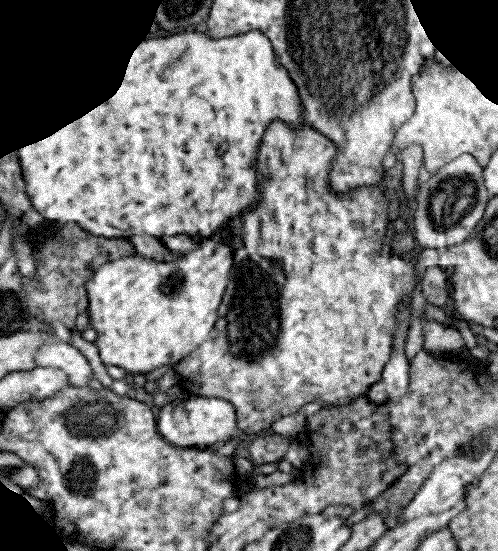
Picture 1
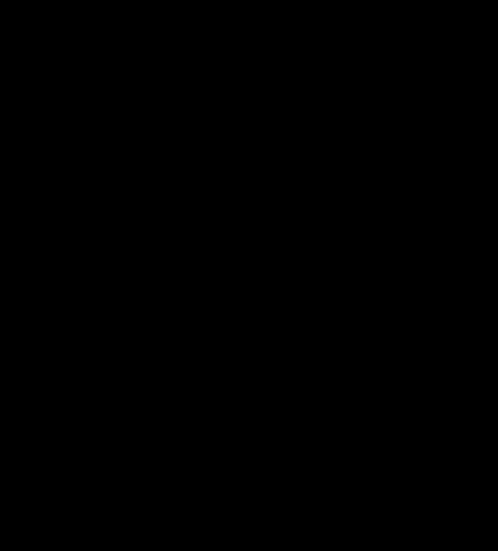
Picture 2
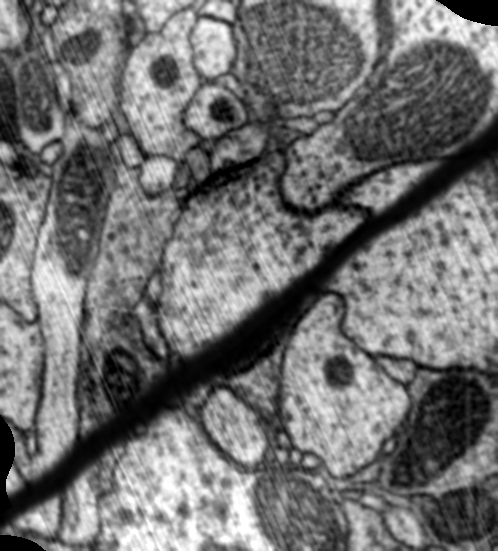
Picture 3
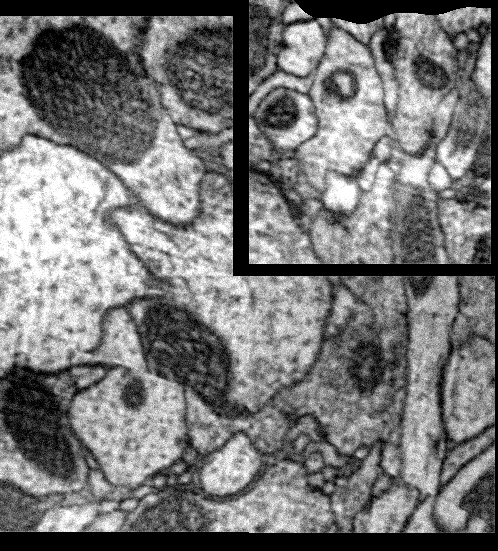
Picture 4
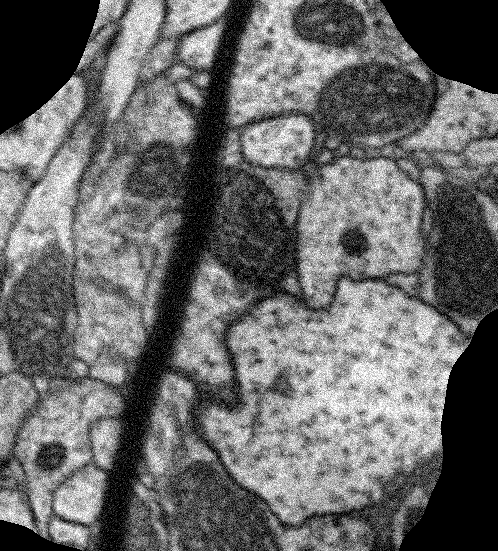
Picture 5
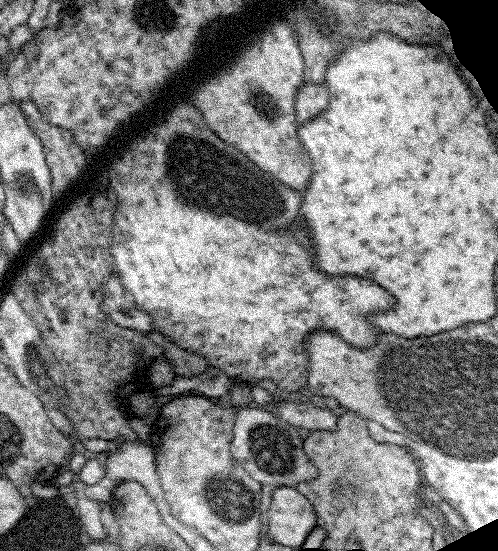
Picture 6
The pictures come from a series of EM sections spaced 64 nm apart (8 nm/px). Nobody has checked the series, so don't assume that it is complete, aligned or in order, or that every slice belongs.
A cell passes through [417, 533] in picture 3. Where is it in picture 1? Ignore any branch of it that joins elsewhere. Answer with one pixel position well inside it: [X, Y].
[75, 366]

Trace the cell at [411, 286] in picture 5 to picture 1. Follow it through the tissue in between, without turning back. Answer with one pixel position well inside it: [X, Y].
[148, 246]

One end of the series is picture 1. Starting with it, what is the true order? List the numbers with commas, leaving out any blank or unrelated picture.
1, 6, 4, 3, 5

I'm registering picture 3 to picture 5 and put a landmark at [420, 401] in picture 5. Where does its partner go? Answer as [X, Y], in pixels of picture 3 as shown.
[468, 274]

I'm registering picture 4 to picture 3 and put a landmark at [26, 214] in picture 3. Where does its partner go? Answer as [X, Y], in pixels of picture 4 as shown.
[464, 242]

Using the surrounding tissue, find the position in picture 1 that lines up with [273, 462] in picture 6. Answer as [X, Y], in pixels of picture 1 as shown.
[463, 201]

